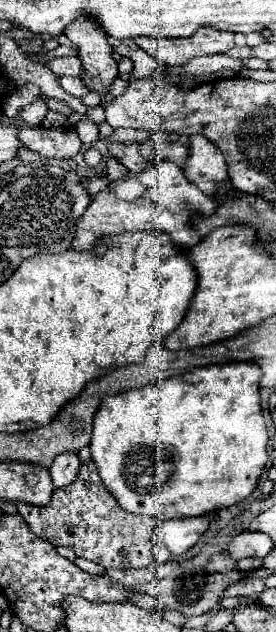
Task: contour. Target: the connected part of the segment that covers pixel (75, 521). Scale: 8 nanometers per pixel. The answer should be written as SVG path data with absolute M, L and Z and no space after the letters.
M94 462L82 464L76 480L70 486L54 490L52 502L48 506L16 504L16 508L18 508L18 514L26 520L28 528L36 536L48 540L54 546L68 546L80 558L92 560L92 562L96 562L96 564L100 564L104 568L140 568L138 564L132 564L132 548L134 548L134 544L136 544L136 548L140 548L140 544L150 544L150 516L130 514L124 508L120 508L120 504L112 498L112 494L100 482Z

